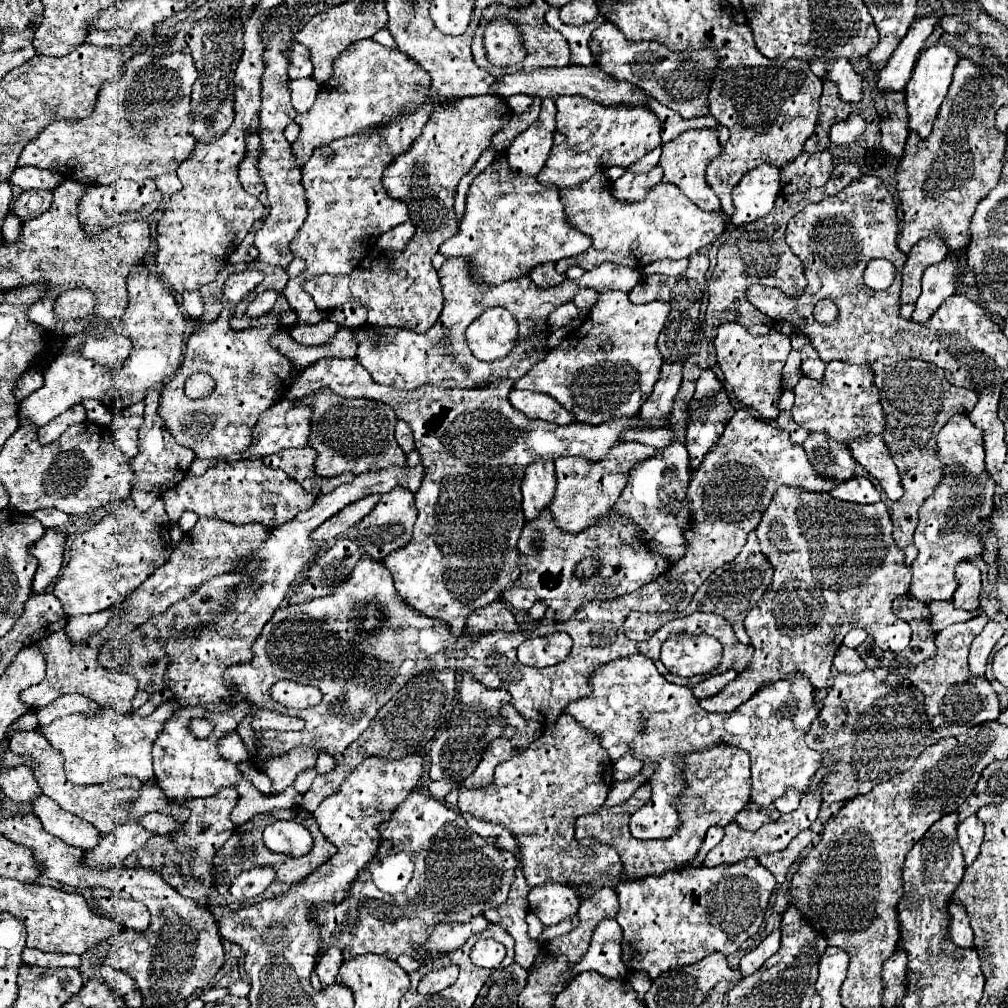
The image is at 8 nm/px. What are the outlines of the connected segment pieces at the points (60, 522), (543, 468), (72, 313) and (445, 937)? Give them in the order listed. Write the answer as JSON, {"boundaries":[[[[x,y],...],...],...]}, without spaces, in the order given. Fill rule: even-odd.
{"boundaries":[[[[45,508],[45,510],[35,510],[31,514],[35,520],[39,520],[43,524],[43,528],[63,528],[69,520],[69,516],[65,512],[59,512],[59,510],[53,510],[53,508]]],[[[537,460],[527,466],[523,484],[523,514],[525,520],[535,520],[541,510],[551,506],[555,494],[555,470],[553,460]]],[[[73,288],[67,290],[63,296],[57,298],[55,310],[61,320],[79,320],[89,318],[93,312],[93,294],[87,288]]],[[[475,916],[467,924],[439,924],[433,930],[427,944],[423,946],[423,950],[429,950],[429,952],[457,950],[457,948],[461,948],[465,944],[467,938],[471,938],[473,934],[485,930],[487,926],[489,926],[489,922],[485,920],[485,916]]]]}

